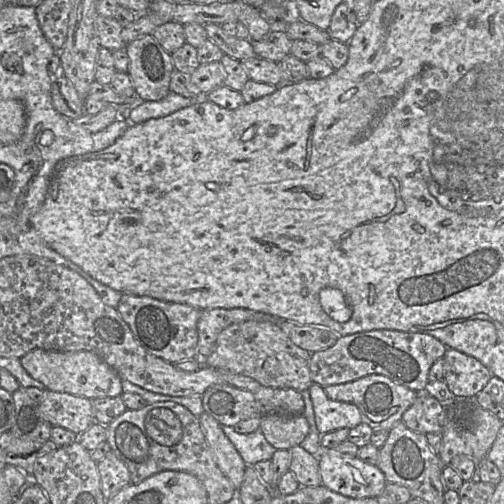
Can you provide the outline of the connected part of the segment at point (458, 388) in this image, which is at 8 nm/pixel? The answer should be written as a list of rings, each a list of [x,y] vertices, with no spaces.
[[[447,348],[442,360],[443,382],[455,397],[475,399],[493,376],[478,359],[453,348]]]

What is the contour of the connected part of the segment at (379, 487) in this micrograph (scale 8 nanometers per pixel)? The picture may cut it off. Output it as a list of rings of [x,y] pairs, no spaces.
[[[322,449],[318,461],[322,485],[353,499],[378,497],[387,484],[377,466],[357,457],[330,455]]]

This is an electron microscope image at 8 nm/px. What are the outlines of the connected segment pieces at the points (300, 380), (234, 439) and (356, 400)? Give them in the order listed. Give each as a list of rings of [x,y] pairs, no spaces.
[[[248,320],[229,325],[219,334],[213,351],[205,359],[206,366],[216,370],[249,376],[265,387],[294,389],[299,392],[308,390],[313,384],[309,363],[312,353],[294,344],[281,330],[278,321]]]
[[[222,425],[222,429],[247,465],[254,465],[263,460],[271,460],[276,451],[260,429],[248,434],[236,432],[233,426]]]
[[[370,374],[351,382],[325,386],[324,390],[332,400],[356,405],[361,412],[362,422],[372,429],[387,431],[402,423],[403,413],[413,404],[418,394],[380,374]]]

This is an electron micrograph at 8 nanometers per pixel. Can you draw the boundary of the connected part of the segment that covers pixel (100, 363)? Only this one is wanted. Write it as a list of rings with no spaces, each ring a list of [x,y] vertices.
[[[34,349],[21,357],[20,362],[31,377],[52,391],[89,399],[117,397],[124,393],[122,379],[118,373],[91,351],[63,352]]]

